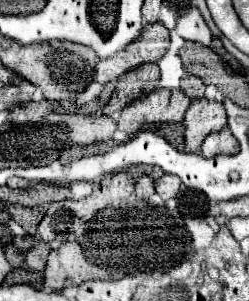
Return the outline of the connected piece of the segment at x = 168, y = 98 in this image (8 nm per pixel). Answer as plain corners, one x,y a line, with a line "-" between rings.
154,89
122,109
118,129
134,135
146,123
180,123
188,105
190,99
182,91

